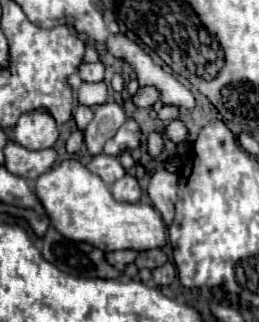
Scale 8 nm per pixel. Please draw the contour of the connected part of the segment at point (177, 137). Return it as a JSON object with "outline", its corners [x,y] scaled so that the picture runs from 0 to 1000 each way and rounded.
{"outline":[[[676,370],[676,376],[645,382],[637,401],[629,401],[629,425],[653,432],[660,444],[676,444],[676,450],[714,444],[722,438],[722,419],[730,419],[730,401],[714,394],[714,382],[699,370]]]}

